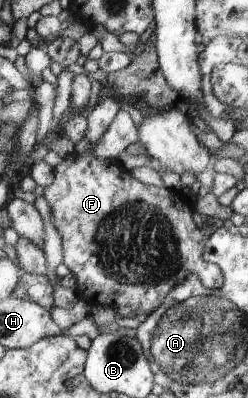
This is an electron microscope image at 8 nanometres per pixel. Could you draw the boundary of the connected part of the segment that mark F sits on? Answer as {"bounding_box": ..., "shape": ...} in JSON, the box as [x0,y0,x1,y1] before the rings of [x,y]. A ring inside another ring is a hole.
{"bounding_box":[38,154,224,313],"shape":[[[69,154],[60,164],[54,167],[54,180],[52,184],[41,188],[38,192],[41,193],[48,201],[51,208],[54,226],[61,236],[63,244],[63,263],[76,276],[75,292],[80,299],[87,302],[89,305],[104,305],[105,307],[130,306],[134,310],[152,313],[156,310],[173,288],[183,282],[186,277],[191,274],[197,274],[201,282],[211,289],[221,287],[224,282],[224,275],[221,267],[214,263],[206,262],[206,258],[202,258],[202,252],[205,252],[204,246],[215,231],[214,226],[209,223],[196,226],[194,218],[192,218],[192,210],[188,208],[188,198],[182,200],[180,193],[172,192],[172,190],[163,187],[155,187],[154,185],[145,185],[144,183],[134,179],[130,172],[123,168],[117,161],[109,159],[99,159],[93,154]]]}

